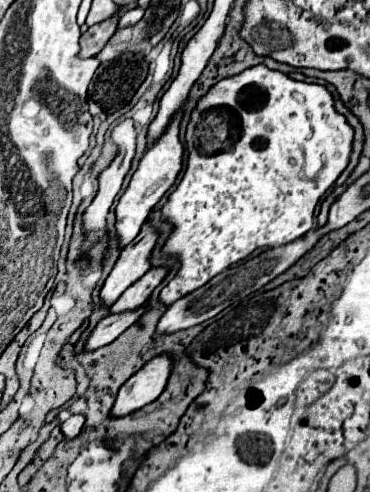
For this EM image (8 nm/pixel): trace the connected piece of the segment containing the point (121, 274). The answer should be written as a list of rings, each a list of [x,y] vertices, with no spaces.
[[[144,223],[136,239],[132,239],[120,253],[120,259],[116,261],[112,273],[108,275],[100,297],[106,307],[110,307],[134,281],[138,281],[148,269],[150,269],[150,257],[152,249],[158,241],[158,231]]]

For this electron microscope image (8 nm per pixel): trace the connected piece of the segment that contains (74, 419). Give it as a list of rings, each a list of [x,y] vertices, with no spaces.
[[[76,413],[76,415],[70,415],[70,417],[62,423],[62,433],[64,433],[64,437],[68,437],[68,439],[76,437],[76,435],[80,433],[84,421],[86,421],[84,415],[78,415],[78,413]]]

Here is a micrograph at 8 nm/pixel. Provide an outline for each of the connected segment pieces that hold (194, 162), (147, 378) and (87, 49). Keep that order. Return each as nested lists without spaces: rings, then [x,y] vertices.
[[[258,65],[250,67],[250,71],[242,71],[242,75],[218,81],[200,99],[186,129],[186,145],[190,153],[186,173],[162,209],[164,217],[176,225],[164,245],[164,253],[176,255],[180,261],[176,277],[162,289],[160,301],[164,305],[172,305],[180,297],[196,291],[220,271],[244,261],[258,247],[264,249],[290,243],[290,239],[302,237],[315,228],[314,209],[320,195],[334,185],[348,165],[352,127],[336,113],[332,95],[326,87],[294,81],[280,71]]]
[[[168,353],[152,357],[146,367],[136,371],[128,381],[122,383],[118,399],[114,403],[114,415],[128,415],[160,397],[166,389],[174,359]]]
[[[110,17],[98,25],[92,25],[86,33],[82,33],[80,37],[80,55],[82,57],[94,57],[98,55],[102,49],[104,49],[104,43],[114,35],[116,31],[116,23],[118,19],[116,17]]]

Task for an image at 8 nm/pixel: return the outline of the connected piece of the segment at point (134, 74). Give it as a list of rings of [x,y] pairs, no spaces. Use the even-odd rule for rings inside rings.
[[[122,53],[116,61],[102,63],[88,87],[92,115],[114,113],[128,105],[148,75],[142,53]]]

